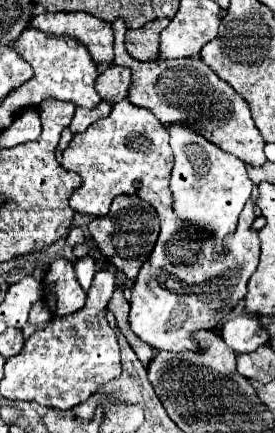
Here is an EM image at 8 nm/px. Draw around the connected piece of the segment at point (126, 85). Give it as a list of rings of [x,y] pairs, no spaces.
[[[112,65],[100,73],[96,81],[96,91],[108,103],[118,103],[128,97],[131,84],[131,69],[128,67]]]

